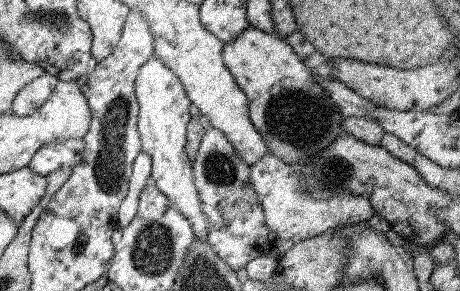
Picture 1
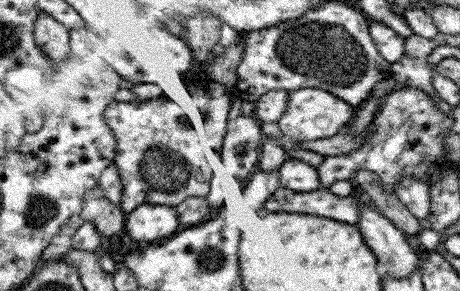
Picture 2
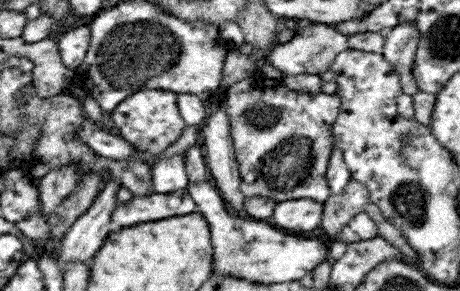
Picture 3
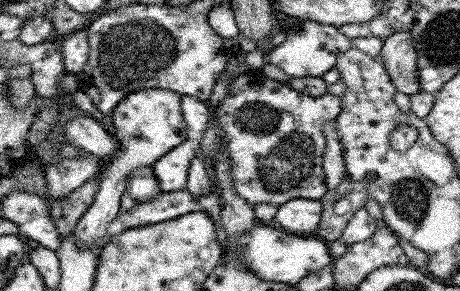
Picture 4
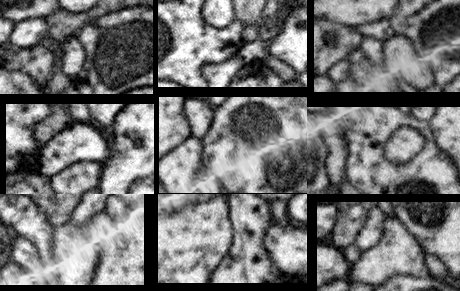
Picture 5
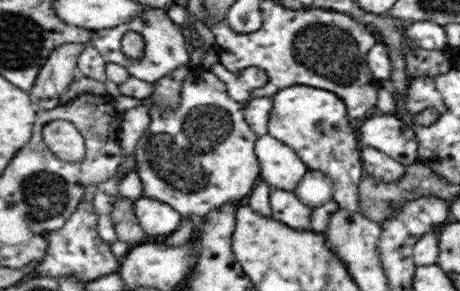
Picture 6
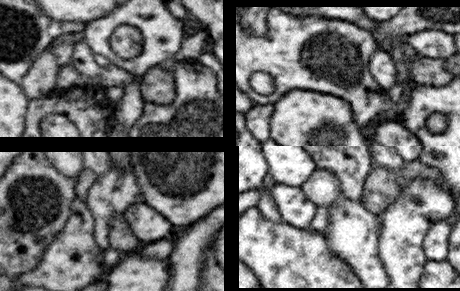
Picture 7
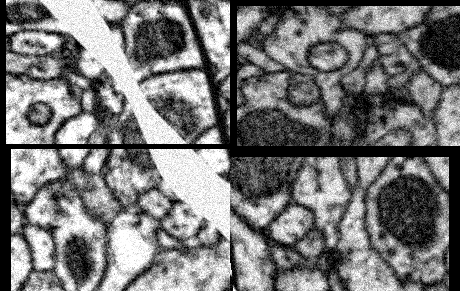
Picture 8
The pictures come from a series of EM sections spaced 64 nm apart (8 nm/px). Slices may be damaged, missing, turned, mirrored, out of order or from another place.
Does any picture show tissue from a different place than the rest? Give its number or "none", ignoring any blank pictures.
1

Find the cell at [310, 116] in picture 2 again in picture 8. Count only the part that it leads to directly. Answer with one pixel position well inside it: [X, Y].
[174, 108]

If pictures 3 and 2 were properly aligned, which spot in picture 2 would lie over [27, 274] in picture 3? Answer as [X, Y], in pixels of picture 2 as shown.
[440, 269]

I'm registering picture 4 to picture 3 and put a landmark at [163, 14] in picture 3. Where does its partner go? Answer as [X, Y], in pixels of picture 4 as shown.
[163, 14]

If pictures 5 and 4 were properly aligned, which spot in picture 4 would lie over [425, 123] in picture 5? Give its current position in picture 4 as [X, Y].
[421, 116]

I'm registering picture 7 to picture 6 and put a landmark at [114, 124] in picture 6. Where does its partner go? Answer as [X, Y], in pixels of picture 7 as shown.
[106, 115]

